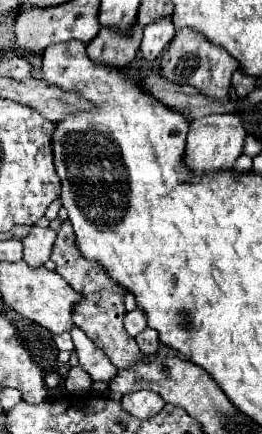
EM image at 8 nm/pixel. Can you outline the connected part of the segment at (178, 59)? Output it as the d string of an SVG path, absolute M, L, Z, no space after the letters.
M181 29L173 37L169 49L163 55L161 61L161 75L167 77L173 83L179 85L193 85L205 95L211 95L219 101L225 101L229 97L231 87L231 75L239 69L239 61L231 57L225 49L219 45L213 45L205 35L193 31L193 29Z

